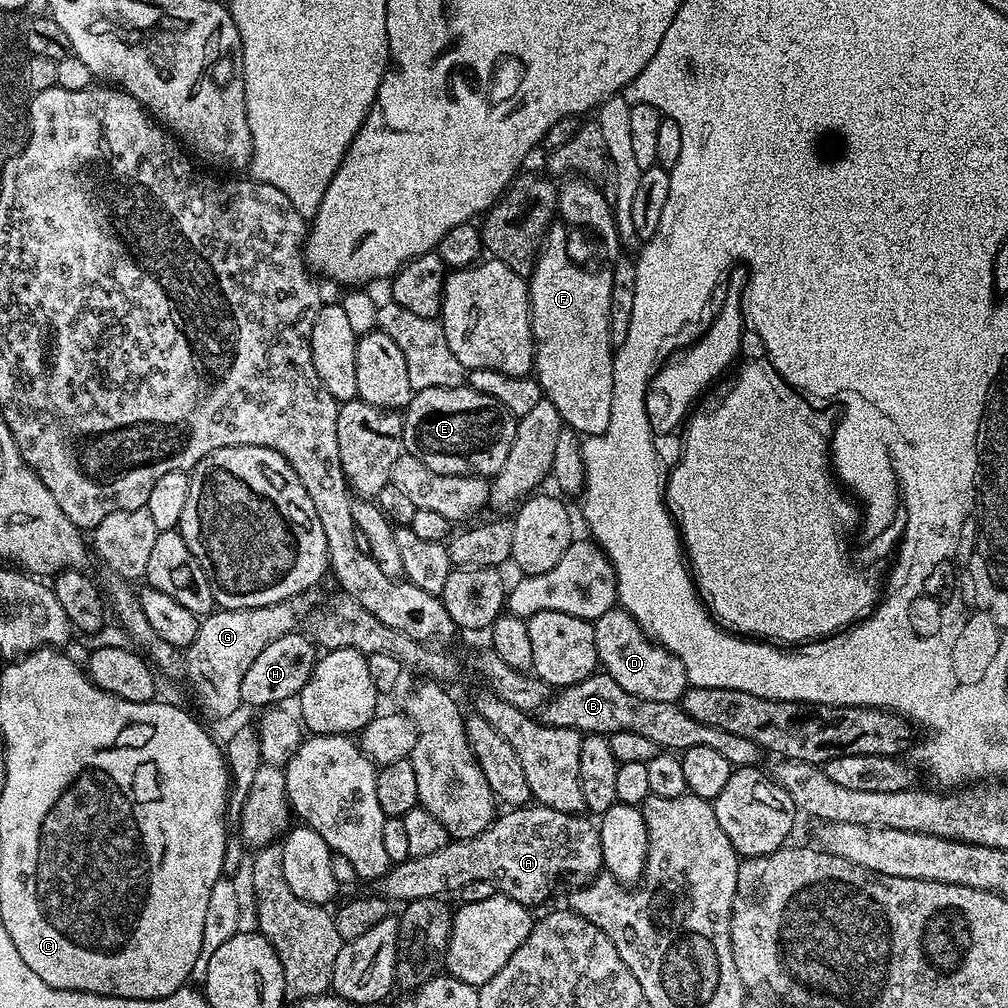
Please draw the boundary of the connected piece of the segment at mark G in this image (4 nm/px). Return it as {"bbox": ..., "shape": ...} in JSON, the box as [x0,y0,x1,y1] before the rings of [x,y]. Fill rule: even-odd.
{"bbox":[182,595,310,720],"shape":[[[298,595],[261,608],[220,608],[200,620],[194,642],[183,653],[182,668],[192,679],[192,692],[197,702],[214,719],[224,720],[241,711],[240,687],[246,670],[250,670],[250,662],[254,662],[274,638],[282,638],[282,634],[297,627],[296,608],[301,614],[310,608],[304,599],[303,595]]]}

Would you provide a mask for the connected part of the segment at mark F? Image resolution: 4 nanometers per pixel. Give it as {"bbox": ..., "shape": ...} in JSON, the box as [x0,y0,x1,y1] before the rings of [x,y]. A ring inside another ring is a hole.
{"bbox":[528,226,614,437],"shape":[[[553,226],[540,249],[540,256],[528,280],[528,309],[532,337],[536,343],[534,375],[544,389],[547,399],[554,402],[561,421],[581,437],[601,436],[610,426],[610,398],[614,398],[612,358],[614,345],[610,334],[610,286],[612,277],[607,271],[591,272],[583,263],[572,259],[569,229]]]}

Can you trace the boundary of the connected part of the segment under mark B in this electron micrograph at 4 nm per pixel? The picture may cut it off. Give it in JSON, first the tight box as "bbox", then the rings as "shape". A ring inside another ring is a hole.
{"bbox":[542,674,762,766],"shape":[[[593,674],[582,682],[559,689],[544,705],[542,720],[555,728],[575,728],[581,734],[642,734],[642,738],[650,738],[657,749],[671,750],[676,754],[690,746],[707,746],[718,750],[718,754],[722,754],[722,758],[734,766],[756,766],[761,763],[762,749],[750,738],[742,738],[739,734],[718,730],[718,726],[698,722],[690,718],[690,714],[686,714],[678,702],[652,702],[635,697],[607,674]]]}

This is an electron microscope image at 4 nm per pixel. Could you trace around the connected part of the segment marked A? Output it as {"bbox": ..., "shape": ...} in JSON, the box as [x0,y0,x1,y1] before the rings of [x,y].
{"bbox":[378,802,604,906],"shape":[[[532,802],[527,806],[516,806],[508,813],[497,815],[490,827],[482,830],[468,840],[453,839],[442,850],[434,850],[434,854],[413,856],[403,860],[401,864],[392,864],[388,873],[381,876],[378,881],[379,891],[389,901],[407,902],[426,898],[427,896],[443,897],[444,891],[459,893],[460,889],[470,886],[481,880],[492,884],[497,893],[504,893],[515,902],[527,906],[540,904],[556,887],[560,880],[565,880],[571,886],[583,886],[589,880],[595,880],[601,875],[604,859],[602,858],[602,842],[600,830],[595,823],[592,824],[580,814],[550,810],[546,806]]]}

